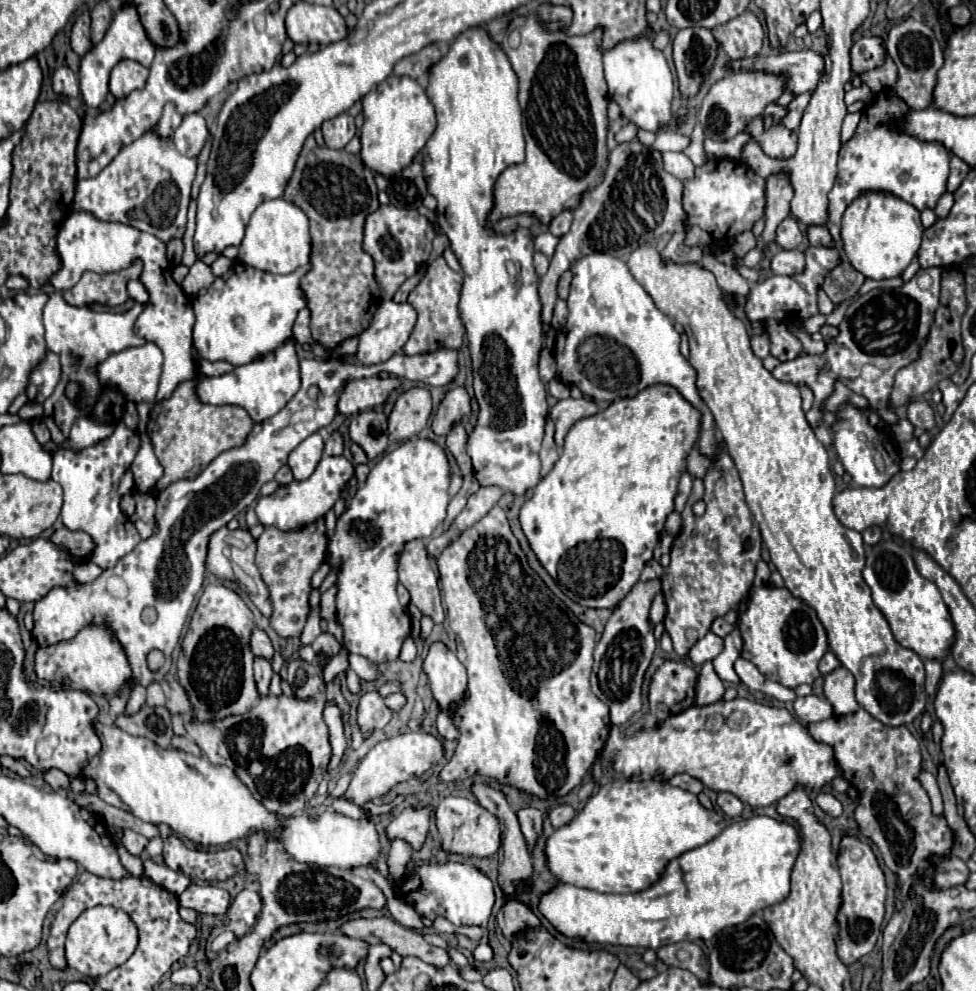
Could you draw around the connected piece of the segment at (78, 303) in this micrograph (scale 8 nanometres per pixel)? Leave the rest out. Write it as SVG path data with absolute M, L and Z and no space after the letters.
M136 259L130 267L116 273L92 273L86 271L78 285L64 291L64 299L74 307L86 307L90 303L100 303L108 307L116 307L126 303L128 291L126 283L130 279L138 279L142 273L142 263Z

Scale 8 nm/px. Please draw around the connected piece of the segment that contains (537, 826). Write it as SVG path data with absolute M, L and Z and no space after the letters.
M522 807L518 809L518 821L520 821L520 827L522 827L522 833L528 841L528 847L534 847L538 835L542 833L542 813L534 807Z

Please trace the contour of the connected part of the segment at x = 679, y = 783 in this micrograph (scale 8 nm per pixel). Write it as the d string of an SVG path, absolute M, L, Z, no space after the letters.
M678 773L678 775L674 775L674 777L670 779L670 785L680 787L680 789L686 789L686 791L690 791L690 793L694 793L694 795L698 795L698 793L702 791L702 787L704 787L698 779L694 779L694 777L688 775L688 773Z

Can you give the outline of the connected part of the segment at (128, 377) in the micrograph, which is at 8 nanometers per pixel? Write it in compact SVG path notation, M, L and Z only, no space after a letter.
M146 343L142 347L128 347L120 353L110 355L104 363L98 365L98 377L100 383L106 385L116 385L130 401L140 403L140 401L154 401L156 391L158 391L158 381L162 373L162 351L154 343Z

